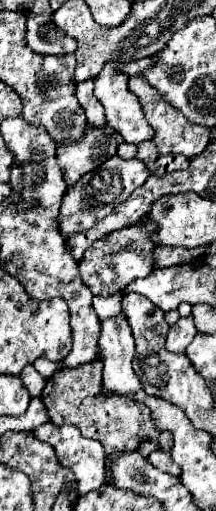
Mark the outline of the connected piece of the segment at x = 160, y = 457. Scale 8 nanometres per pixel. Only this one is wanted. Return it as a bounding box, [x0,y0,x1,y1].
[149,449,181,477]

